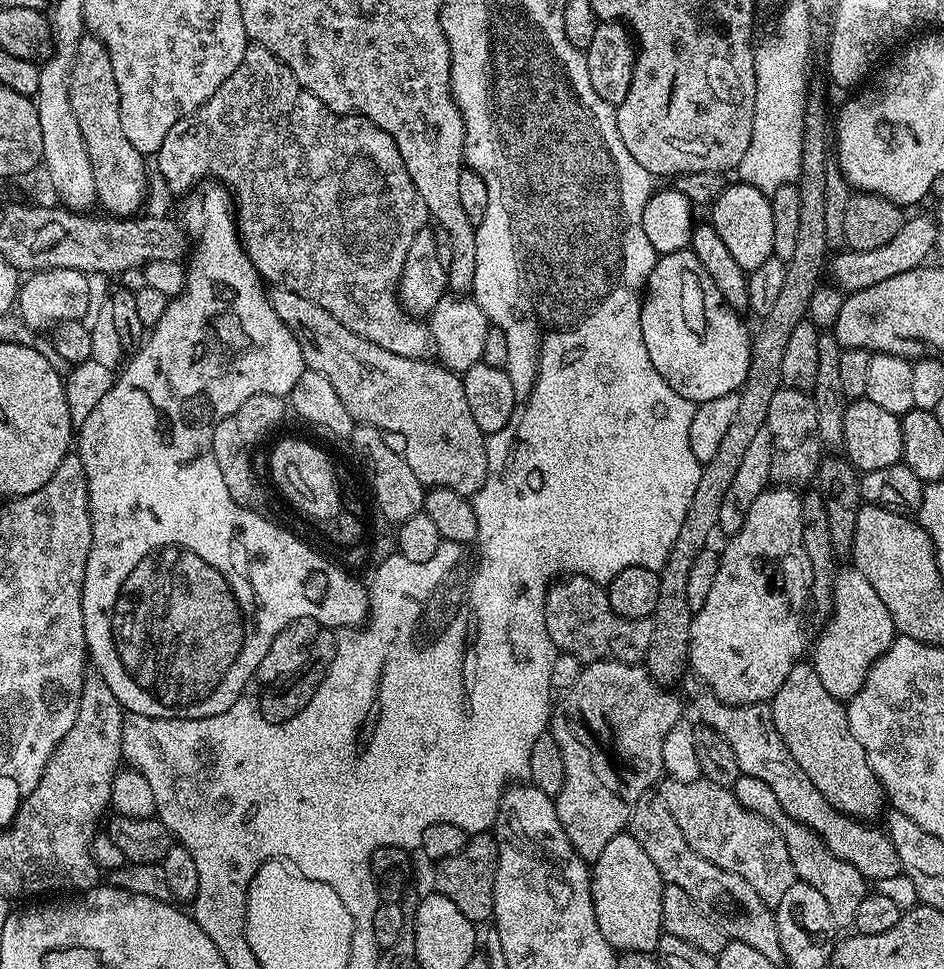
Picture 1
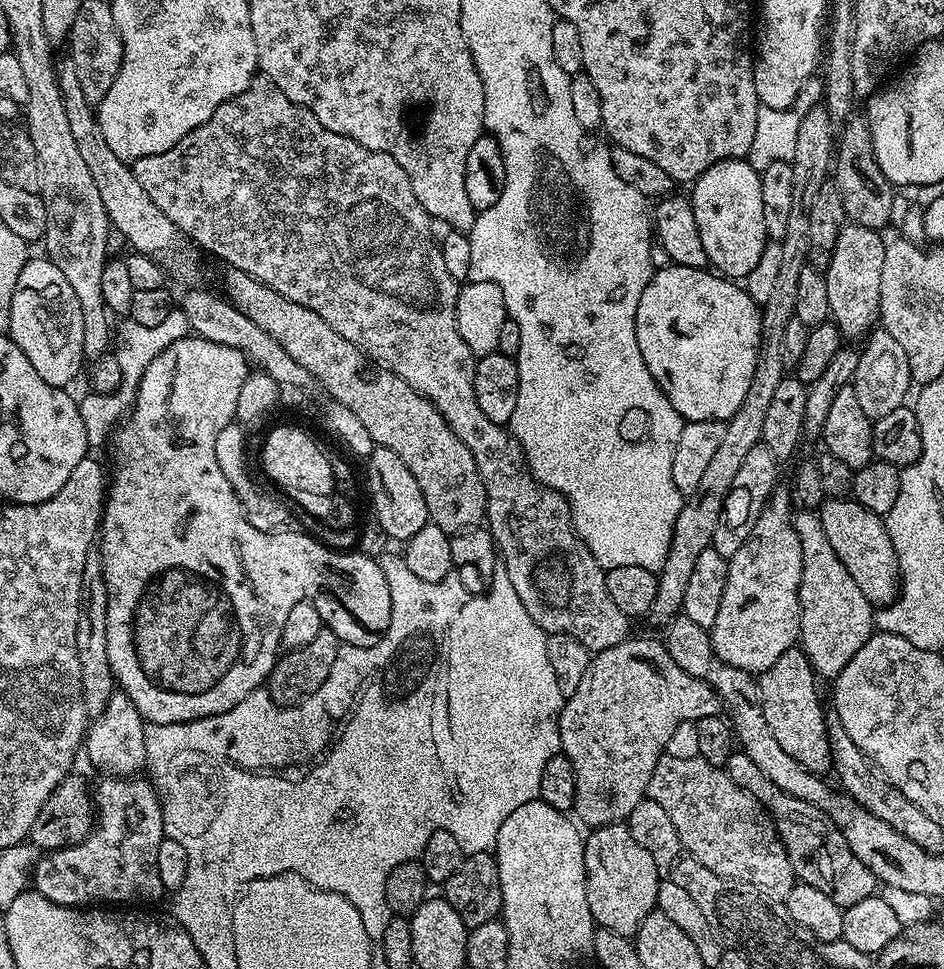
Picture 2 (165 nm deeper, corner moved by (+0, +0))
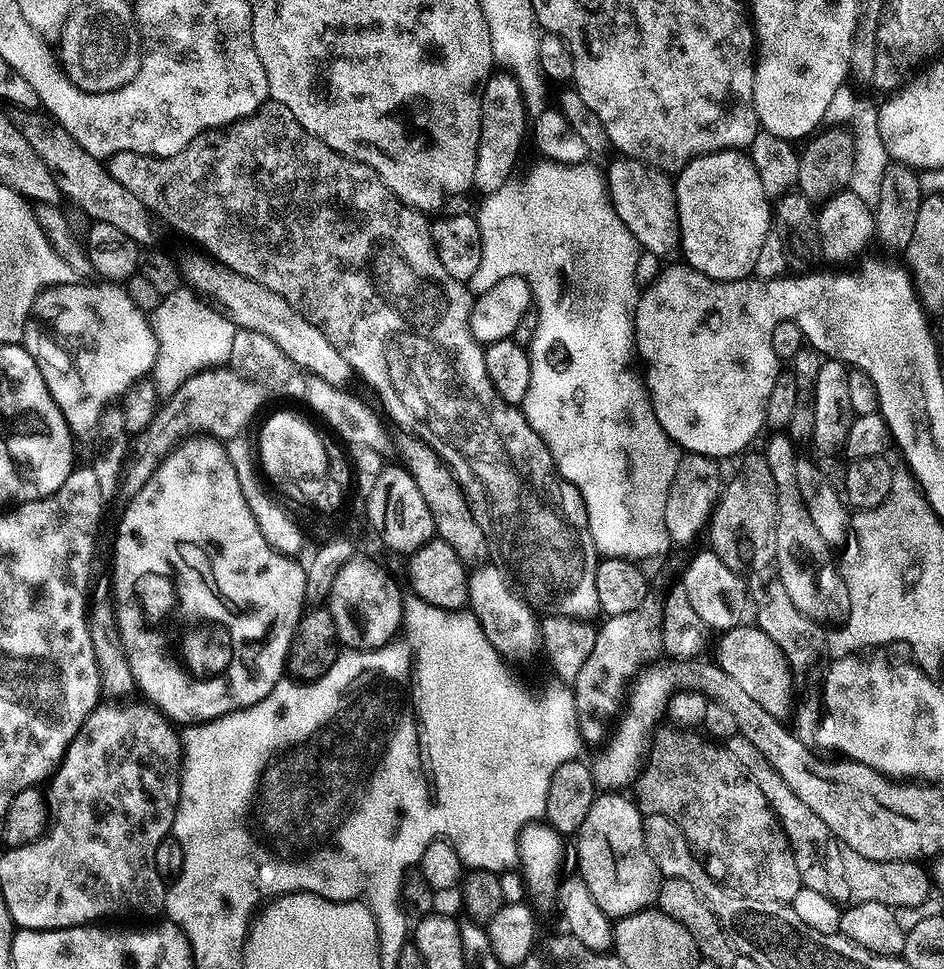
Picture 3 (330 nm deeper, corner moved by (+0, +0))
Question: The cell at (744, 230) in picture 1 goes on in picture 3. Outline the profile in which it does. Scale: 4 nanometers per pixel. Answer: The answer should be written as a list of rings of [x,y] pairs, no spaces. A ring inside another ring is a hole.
[[[740,150],[707,152],[694,158],[675,177],[676,217],[680,223],[680,247],[688,267],[706,274],[711,280],[747,280],[752,276],[758,250],[769,232],[773,231],[773,205],[758,182],[751,155]]]

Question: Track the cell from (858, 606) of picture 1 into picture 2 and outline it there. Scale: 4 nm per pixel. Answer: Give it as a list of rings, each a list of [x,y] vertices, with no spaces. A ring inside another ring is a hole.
[[[800,510],[794,516],[798,538],[802,546],[802,582],[800,583],[800,639],[799,647],[804,649],[808,661],[812,663],[812,671],[817,677],[835,678],[835,676],[866,646],[866,642],[874,634],[874,606],[858,590],[854,578],[850,578],[850,570],[842,566],[838,554],[834,554],[834,546],[830,546],[830,538],[826,538],[826,530],[822,530],[819,515],[812,510]]]

